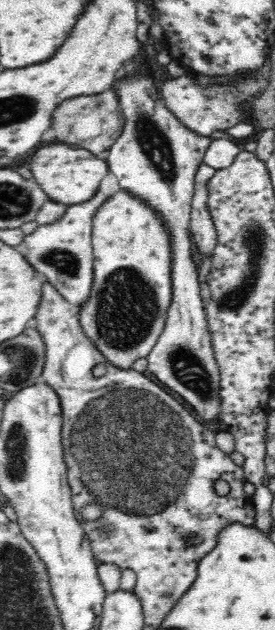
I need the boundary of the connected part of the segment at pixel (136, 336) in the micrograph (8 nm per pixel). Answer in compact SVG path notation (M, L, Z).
M120 190L110 196L94 214L92 220L94 279L86 303L80 307L80 324L84 334L115 367L128 370L138 359L147 357L162 335L168 307L172 301L172 250L170 232L152 206L144 200Z

